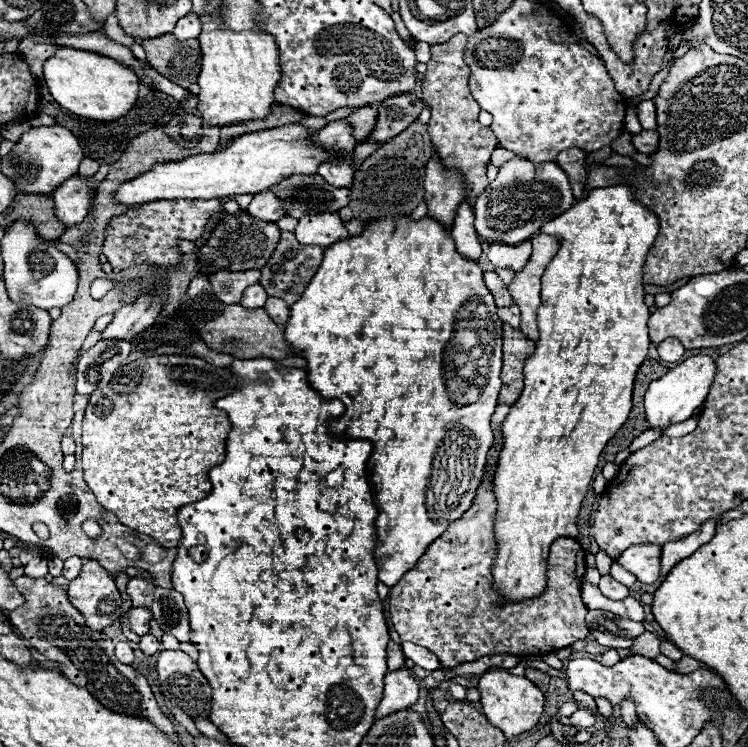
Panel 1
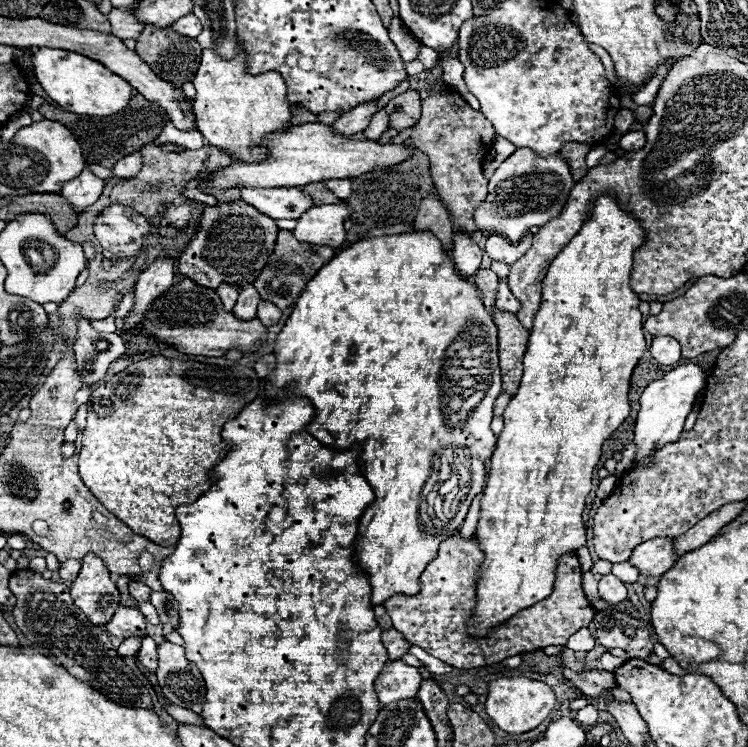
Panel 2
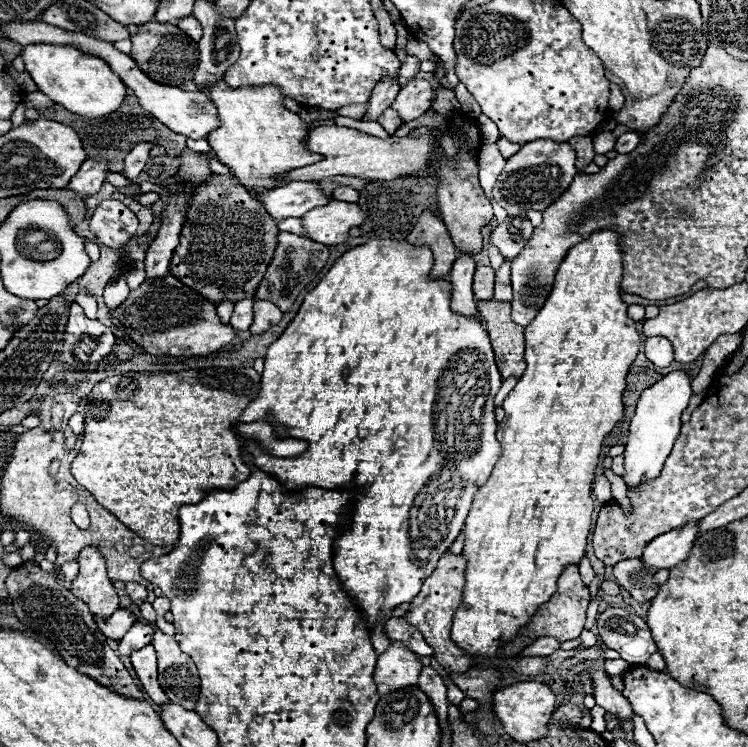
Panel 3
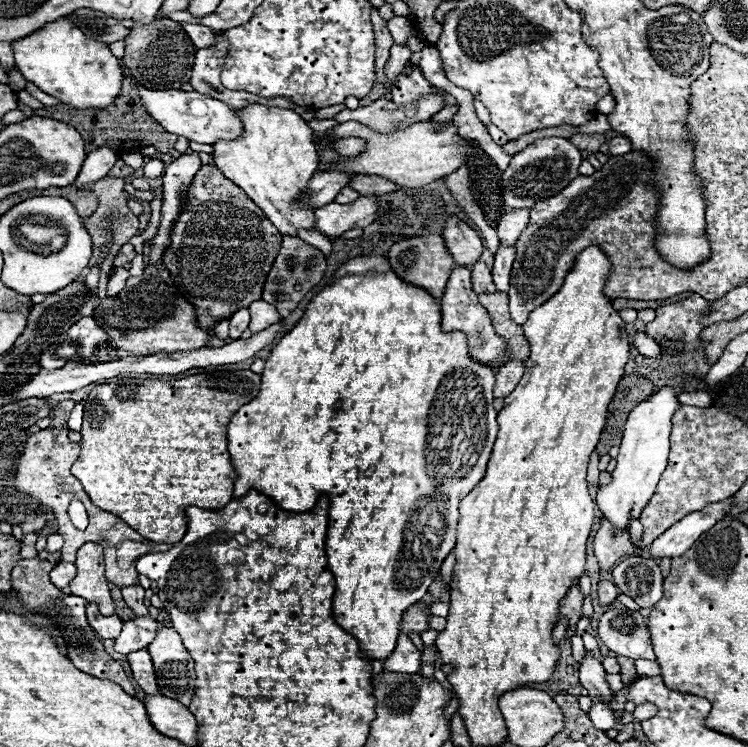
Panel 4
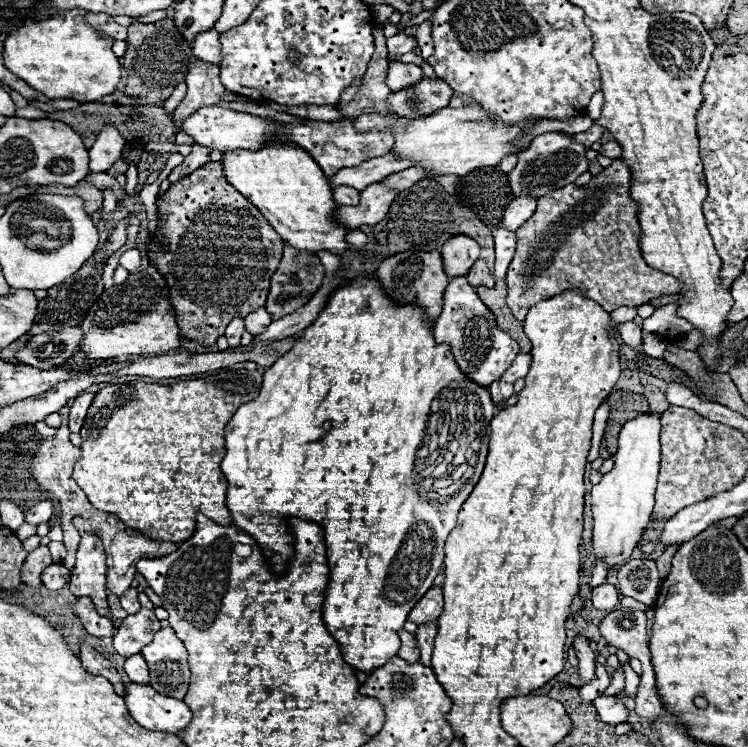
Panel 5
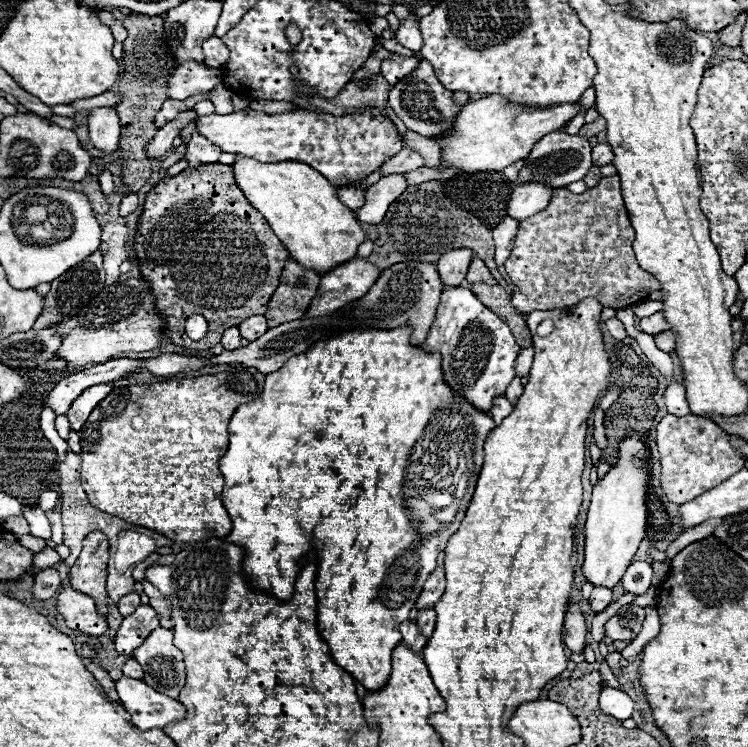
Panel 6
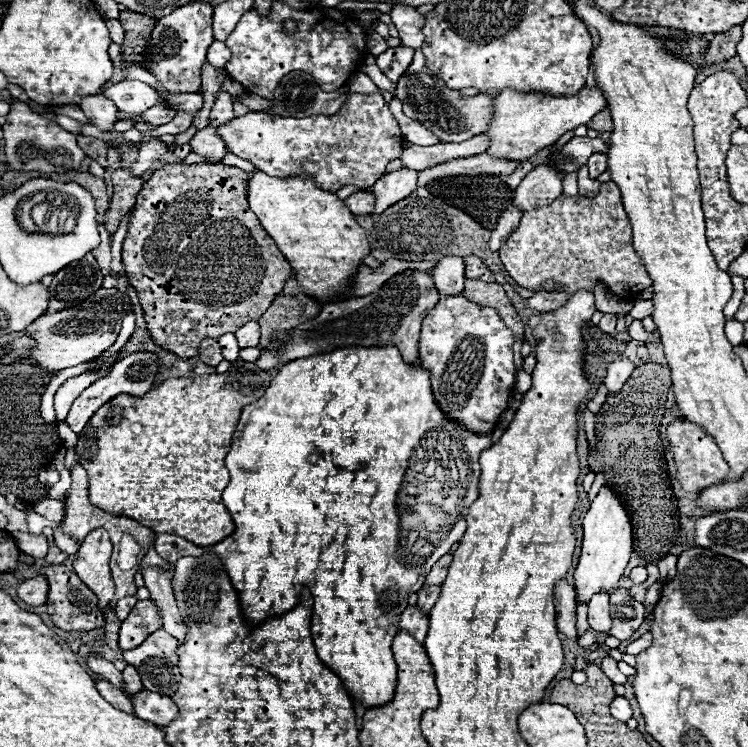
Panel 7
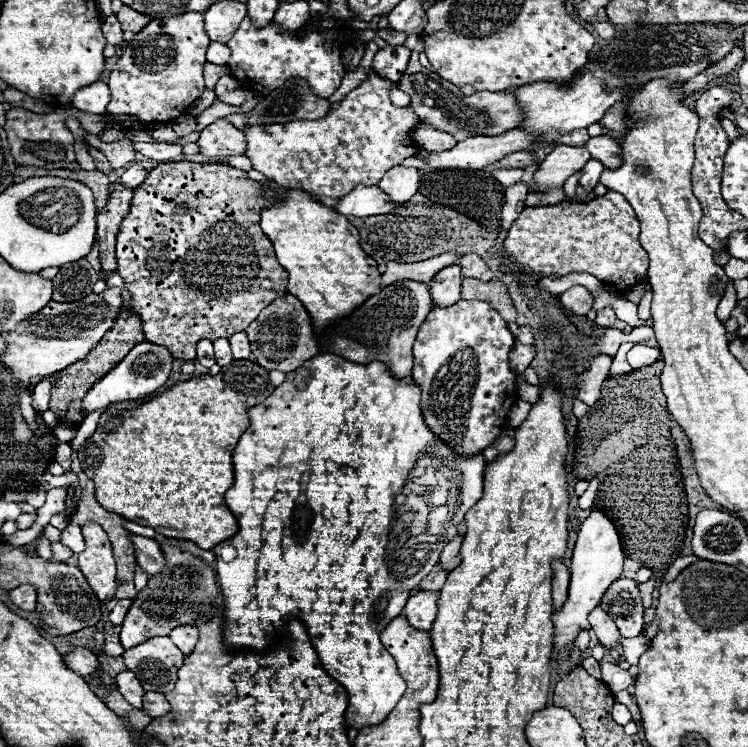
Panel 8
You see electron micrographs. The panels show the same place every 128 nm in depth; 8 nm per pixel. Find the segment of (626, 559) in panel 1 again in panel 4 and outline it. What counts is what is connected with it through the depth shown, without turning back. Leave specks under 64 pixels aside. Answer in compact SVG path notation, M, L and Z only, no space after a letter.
M732 498L718 502L716 506L708 506L708 510L698 510L684 516L684 520L676 522L676 526L670 526L652 542L652 558L680 558L684 552L690 550L700 534L710 530L728 512L728 506L732 506Z

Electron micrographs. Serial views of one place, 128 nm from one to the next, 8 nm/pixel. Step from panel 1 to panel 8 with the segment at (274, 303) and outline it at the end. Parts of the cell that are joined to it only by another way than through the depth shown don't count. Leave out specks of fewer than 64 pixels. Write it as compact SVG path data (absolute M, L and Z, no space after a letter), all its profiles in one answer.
M236 332L230 336L230 346L232 346L232 354L236 360L246 360L250 358L250 340L246 332Z

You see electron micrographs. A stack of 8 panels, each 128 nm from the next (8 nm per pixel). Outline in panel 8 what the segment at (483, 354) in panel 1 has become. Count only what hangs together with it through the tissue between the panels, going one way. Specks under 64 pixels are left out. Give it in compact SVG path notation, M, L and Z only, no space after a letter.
M318 354L310 358L294 372L288 372L286 380L274 388L272 396L248 410L250 426L240 436L232 452L234 486L224 494L226 506L238 520L236 536L225 540L226 544L220 543L214 548L218 582L224 596L224 642L228 644L228 650L266 650L276 638L280 638L280 630L284 630L290 618L300 618L306 624L308 634L312 636L312 646L318 652L324 670L346 688L350 698L346 724L356 728L380 724L404 696L406 682L400 678L394 658L380 642L380 634L404 610L406 600L410 598L410 590L416 588L420 580L430 574L440 558L442 546L458 536L458 524L464 522L464 514L482 496L482 474L486 466L484 454L462 456L456 454L452 446L448 446L444 440L440 440L424 422L420 410L420 390L422 388L410 378L394 378L388 370L388 364L378 360L368 364L356 364L336 354Z

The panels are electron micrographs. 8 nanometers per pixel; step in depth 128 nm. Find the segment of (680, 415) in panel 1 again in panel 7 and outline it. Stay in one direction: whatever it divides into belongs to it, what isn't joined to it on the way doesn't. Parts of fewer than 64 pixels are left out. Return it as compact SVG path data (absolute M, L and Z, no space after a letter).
M602 486L598 496L592 500L590 510L584 516L584 542L582 542L582 554L578 560L578 566L574 570L576 580L576 592L578 602L588 602L592 594L610 592L618 586L618 580L622 578L630 554L632 554L632 520L630 514L620 500L620 496L608 488Z

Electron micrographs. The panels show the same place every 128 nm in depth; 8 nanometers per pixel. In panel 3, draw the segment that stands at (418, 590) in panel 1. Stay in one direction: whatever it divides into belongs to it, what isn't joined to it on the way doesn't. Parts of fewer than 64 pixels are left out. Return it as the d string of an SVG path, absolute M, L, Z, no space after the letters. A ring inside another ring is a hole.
M446 552L438 560L434 572L424 580L424 586L422 586L420 594L410 602L410 610L402 616L410 626L414 626L416 630L422 632L424 640L434 650L432 658L436 658L450 672L466 672L474 662L474 658L470 654L466 654L460 646L456 646L456 642L450 640L452 618L454 618L454 612L458 610L458 606L462 604L462 590L464 590L464 584L466 584L464 570L466 570L464 556ZM570 564L564 568L564 572L560 574L558 578L558 590L554 592L554 596L542 604L536 614L530 618L530 622L520 630L520 634L506 642L500 650L498 650L498 656L500 658L512 658L514 654L522 652L526 646L530 646L532 642L536 642L538 638L542 636L552 636L556 638L558 642L566 642L566 640L576 640L584 628L584 622L586 622L586 608L588 608L588 602L590 602L590 592L588 592L588 586L580 580L580 574L578 574L578 566L576 564Z

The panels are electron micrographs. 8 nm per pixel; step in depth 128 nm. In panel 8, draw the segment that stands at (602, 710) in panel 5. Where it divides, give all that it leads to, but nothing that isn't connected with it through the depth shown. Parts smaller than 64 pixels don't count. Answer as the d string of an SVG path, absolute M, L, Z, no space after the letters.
M616 702L614 704L614 708L612 708L612 718L618 722L618 724L628 724L630 720L632 720L632 714L630 714L630 710L624 706L624 704L620 704L620 702Z

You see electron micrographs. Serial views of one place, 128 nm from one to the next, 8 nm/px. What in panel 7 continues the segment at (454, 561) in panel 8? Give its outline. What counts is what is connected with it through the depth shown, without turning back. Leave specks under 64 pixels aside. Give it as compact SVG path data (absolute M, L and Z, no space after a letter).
M444 554L444 556L432 566L430 574L426 576L424 586L440 586L440 584L444 582L446 574L448 574L448 566L450 566L450 562L452 562L452 556L450 556L450 554Z

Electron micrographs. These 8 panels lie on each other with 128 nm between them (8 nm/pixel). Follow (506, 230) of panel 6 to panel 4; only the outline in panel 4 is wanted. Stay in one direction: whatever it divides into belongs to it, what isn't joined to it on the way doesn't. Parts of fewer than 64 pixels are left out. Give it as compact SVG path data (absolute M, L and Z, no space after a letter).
M500 244L494 258L494 266L492 266L492 276L494 276L494 284L498 292L508 292L512 262L514 262L514 248Z

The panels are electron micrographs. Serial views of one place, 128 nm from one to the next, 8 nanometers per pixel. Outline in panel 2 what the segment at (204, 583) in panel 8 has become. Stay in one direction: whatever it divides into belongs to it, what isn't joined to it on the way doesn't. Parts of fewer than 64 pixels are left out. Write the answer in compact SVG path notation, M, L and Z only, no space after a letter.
M132 636L132 638L126 638L120 646L118 646L118 654L120 656L134 656L140 648L140 636Z

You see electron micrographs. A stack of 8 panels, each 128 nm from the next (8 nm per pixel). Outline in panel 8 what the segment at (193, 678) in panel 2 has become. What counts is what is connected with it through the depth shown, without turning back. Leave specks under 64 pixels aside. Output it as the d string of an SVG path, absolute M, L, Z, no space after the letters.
M168 636L150 638L124 652L124 662L132 670L146 692L170 692L176 684L176 672L184 662L184 654Z

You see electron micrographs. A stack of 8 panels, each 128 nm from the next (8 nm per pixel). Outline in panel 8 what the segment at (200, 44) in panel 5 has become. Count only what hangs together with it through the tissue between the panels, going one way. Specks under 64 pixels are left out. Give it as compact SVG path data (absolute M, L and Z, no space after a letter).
M212 42L210 48L208 48L206 58L208 58L208 62L212 62L212 64L226 66L226 64L228 64L228 58L230 58L230 50L228 50L228 46L222 44L222 42Z

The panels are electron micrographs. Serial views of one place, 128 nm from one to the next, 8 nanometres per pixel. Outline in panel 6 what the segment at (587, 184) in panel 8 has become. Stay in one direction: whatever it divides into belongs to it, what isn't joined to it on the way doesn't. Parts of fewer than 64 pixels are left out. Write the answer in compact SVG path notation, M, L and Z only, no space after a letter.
M598 144L592 148L592 162L596 166L606 166L612 162L612 158L614 158L614 152L608 144Z

